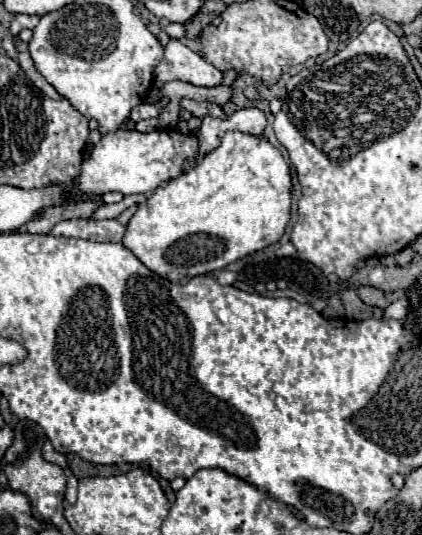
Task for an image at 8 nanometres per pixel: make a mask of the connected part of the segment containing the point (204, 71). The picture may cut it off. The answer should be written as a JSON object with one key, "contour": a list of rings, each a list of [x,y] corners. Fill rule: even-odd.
{"contour":[[[169,40],[163,60],[153,68],[153,84],[161,88],[165,82],[171,80],[213,88],[223,82],[223,72],[219,72],[201,54],[189,50],[179,40]]]}

